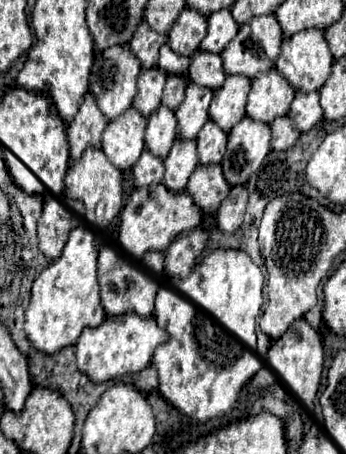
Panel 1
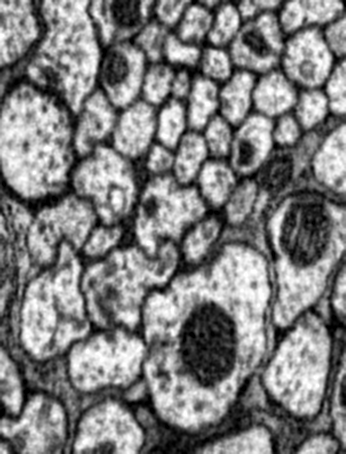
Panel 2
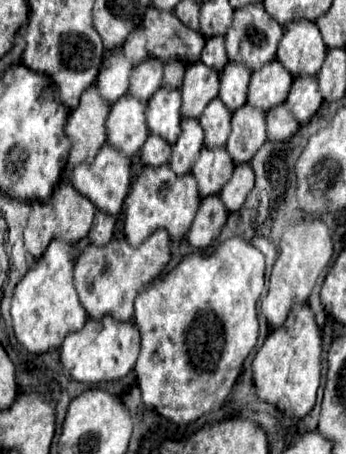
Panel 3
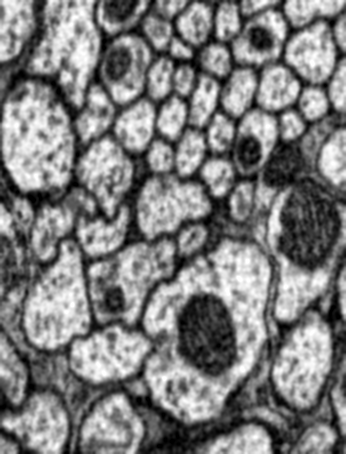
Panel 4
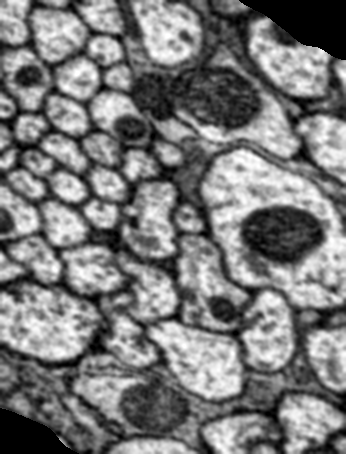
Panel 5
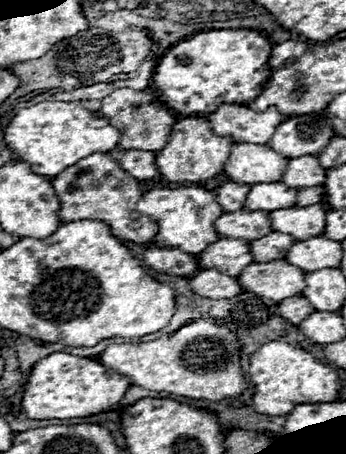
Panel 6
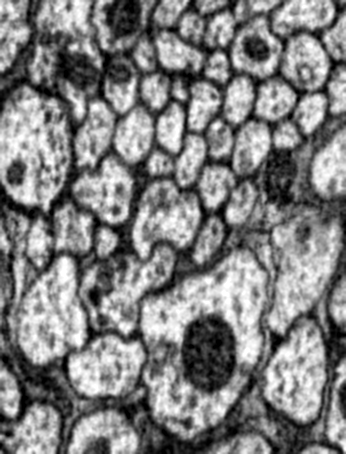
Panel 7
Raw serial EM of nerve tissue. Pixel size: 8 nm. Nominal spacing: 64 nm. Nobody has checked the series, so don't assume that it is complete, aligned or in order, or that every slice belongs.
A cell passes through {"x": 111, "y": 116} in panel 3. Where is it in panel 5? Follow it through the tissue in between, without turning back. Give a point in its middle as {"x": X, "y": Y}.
{"x": 64, "y": 227}

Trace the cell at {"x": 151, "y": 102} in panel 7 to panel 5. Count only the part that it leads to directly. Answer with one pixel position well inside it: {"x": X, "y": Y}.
{"x": 25, "y": 183}

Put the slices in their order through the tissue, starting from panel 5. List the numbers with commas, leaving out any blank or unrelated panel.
5, 4, 1, 2, 6, 7, 3

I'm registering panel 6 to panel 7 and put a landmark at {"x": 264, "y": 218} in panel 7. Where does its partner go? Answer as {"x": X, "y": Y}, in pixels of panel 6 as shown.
{"x": 207, "y": 312}

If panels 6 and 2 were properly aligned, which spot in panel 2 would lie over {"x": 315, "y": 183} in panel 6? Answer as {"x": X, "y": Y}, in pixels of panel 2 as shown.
{"x": 170, "y": 78}

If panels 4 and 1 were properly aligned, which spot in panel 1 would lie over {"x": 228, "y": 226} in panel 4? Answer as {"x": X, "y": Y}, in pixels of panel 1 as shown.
{"x": 220, "y": 234}

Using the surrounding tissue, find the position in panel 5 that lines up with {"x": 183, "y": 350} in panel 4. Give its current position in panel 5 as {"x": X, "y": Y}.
{"x": 292, "y": 261}

